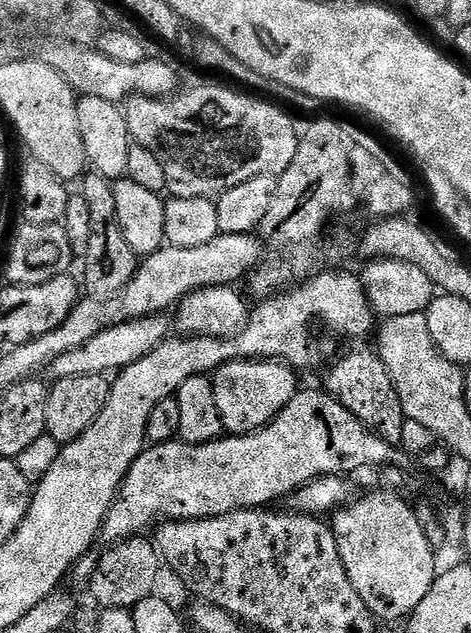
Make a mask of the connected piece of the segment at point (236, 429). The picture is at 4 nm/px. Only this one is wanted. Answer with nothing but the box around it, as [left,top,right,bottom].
[211,359,298,436]

